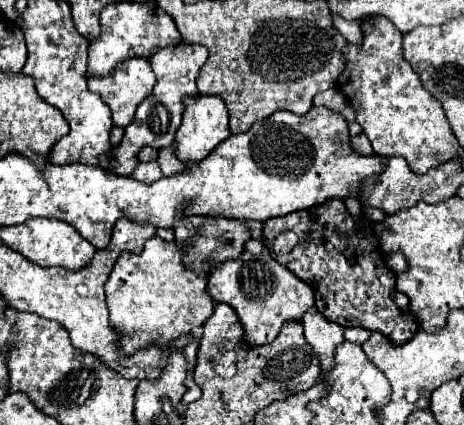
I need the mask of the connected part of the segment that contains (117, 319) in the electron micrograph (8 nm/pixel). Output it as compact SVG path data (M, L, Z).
M158 236L144 244L142 254L124 252L105 284L110 324L120 332L120 348L132 354L152 342L174 340L180 334L198 332L214 312L214 300L206 290L210 268L200 272L184 264L182 246Z

